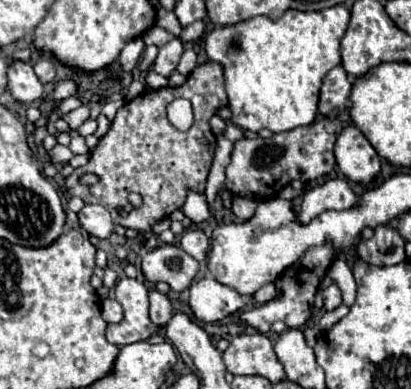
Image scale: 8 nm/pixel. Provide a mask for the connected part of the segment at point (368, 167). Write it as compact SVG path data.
M345 128L335 144L337 166L351 182L369 184L381 172L381 160L369 140L355 128Z

